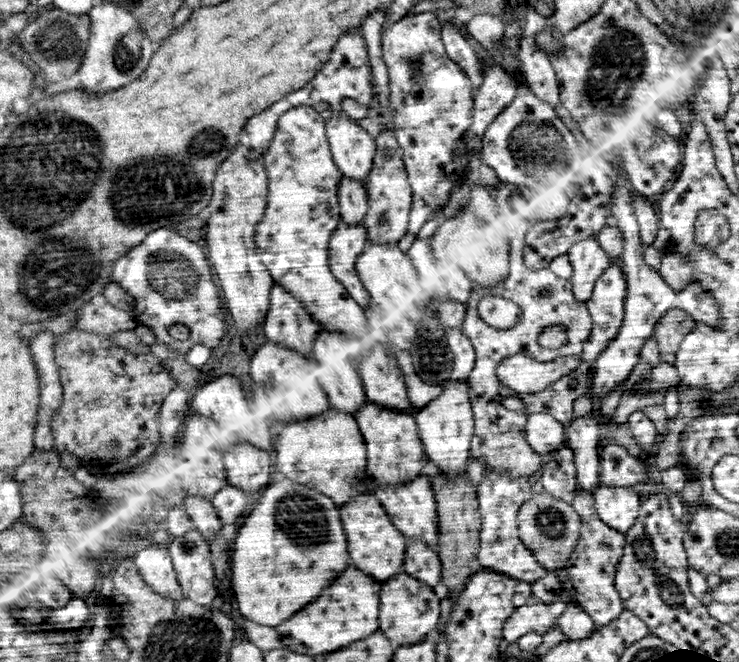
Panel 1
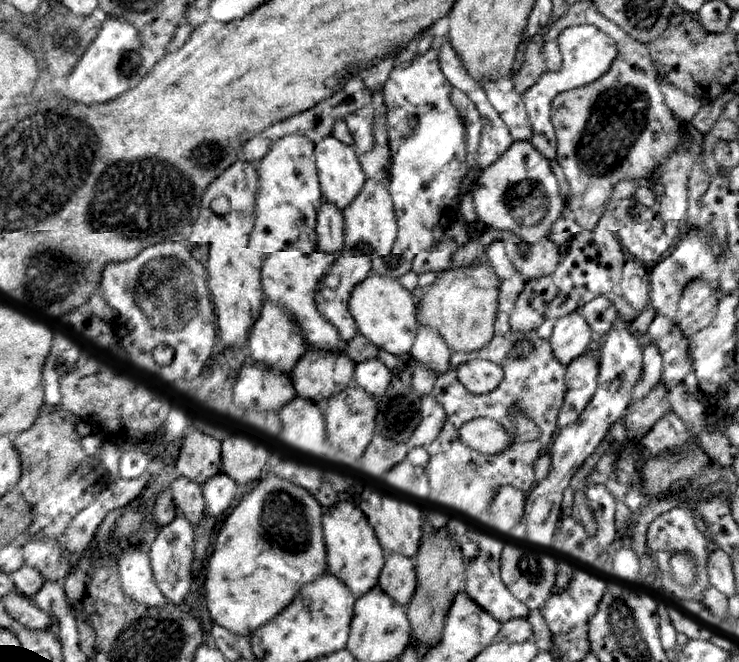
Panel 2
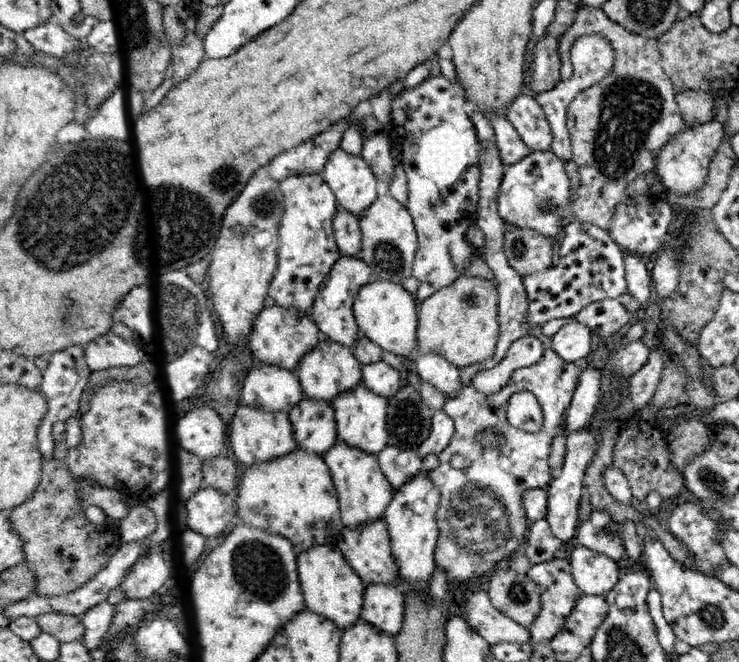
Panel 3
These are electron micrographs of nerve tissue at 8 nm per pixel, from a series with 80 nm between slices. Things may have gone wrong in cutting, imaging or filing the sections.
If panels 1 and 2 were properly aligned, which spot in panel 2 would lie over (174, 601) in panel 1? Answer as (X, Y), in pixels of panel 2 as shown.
(147, 595)

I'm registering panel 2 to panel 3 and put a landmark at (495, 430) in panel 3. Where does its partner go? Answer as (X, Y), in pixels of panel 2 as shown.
(482, 427)

